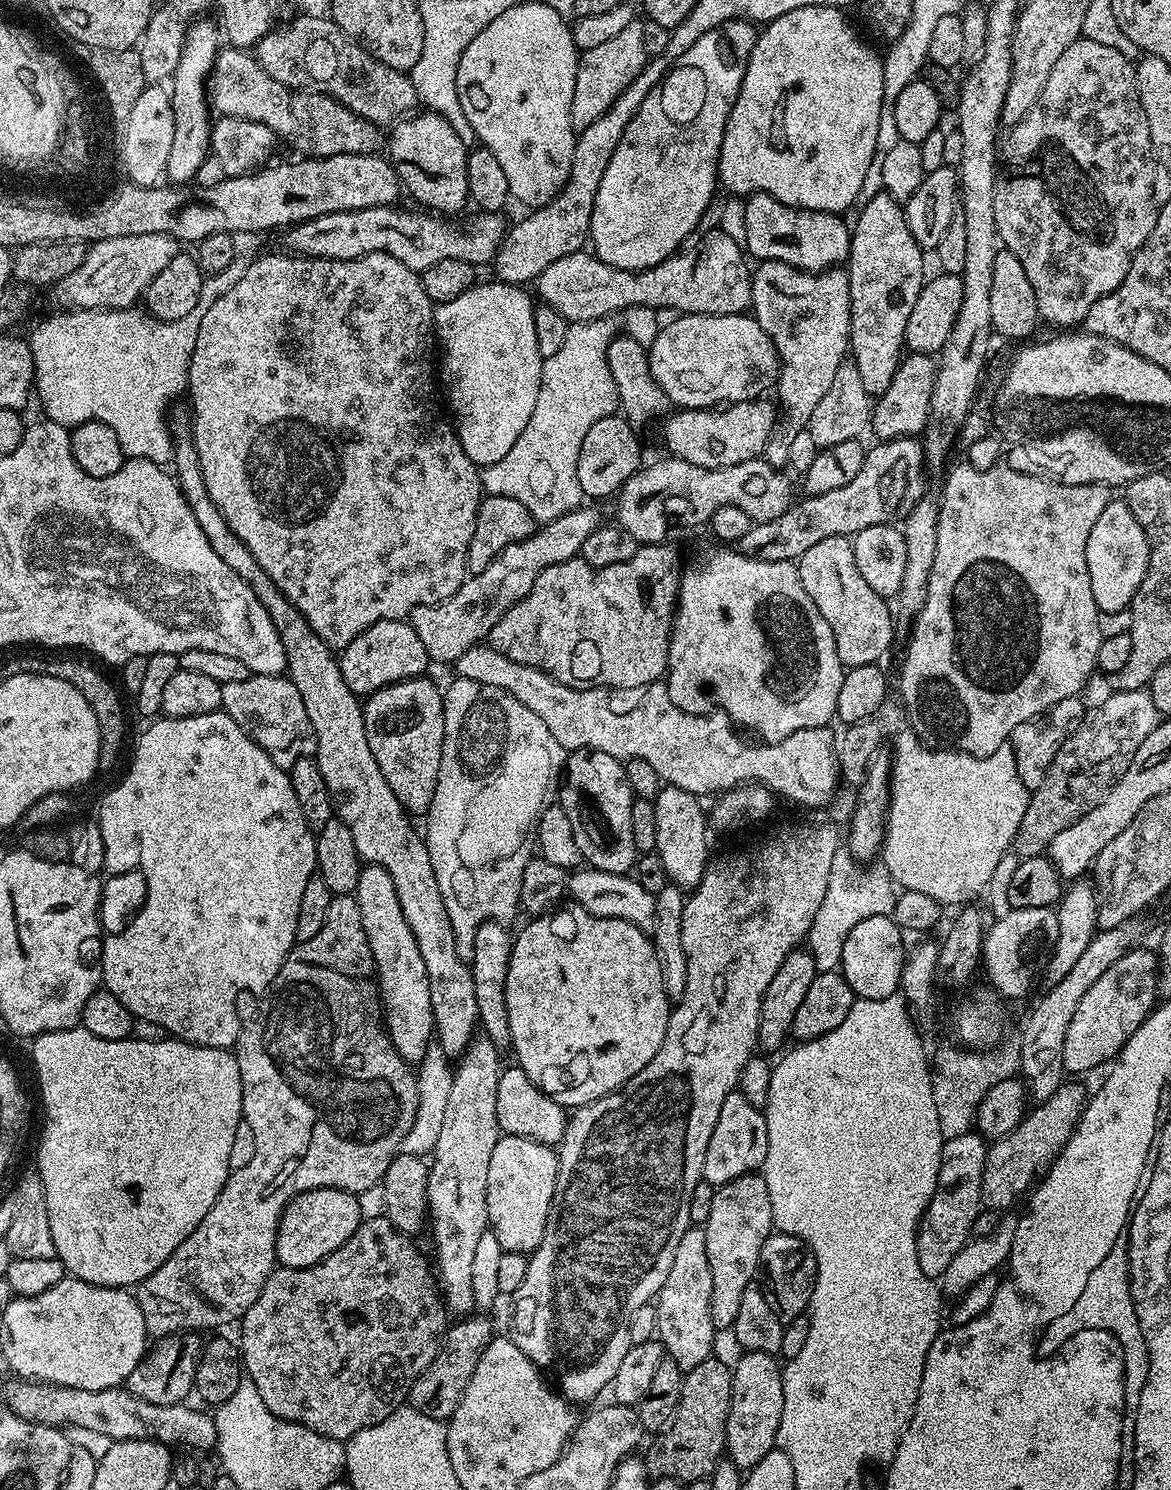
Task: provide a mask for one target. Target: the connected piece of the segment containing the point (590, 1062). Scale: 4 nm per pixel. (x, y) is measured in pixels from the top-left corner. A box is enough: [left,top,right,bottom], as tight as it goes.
[506,906,670,1110]

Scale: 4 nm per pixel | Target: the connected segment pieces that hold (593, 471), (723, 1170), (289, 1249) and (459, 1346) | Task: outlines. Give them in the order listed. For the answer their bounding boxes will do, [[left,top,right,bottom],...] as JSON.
[[578,414,642,497],[702,1091,768,1186],[276,1188,362,1268],[407,1315,494,1422]]

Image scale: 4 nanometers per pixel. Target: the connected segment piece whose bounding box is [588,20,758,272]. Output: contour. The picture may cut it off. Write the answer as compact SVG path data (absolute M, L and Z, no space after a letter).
M727 20L720 27L702 34L702 38L698 38L698 42L694 42L694 46L690 46L679 58L671 61L668 71L664 74L664 79L660 81L657 87L653 88L650 94L646 94L642 106L638 106L634 118L626 126L624 139L618 142L618 150L614 150L614 158L610 158L610 166L606 166L606 174L602 174L602 182L598 185L598 194L594 197L594 210L590 214L590 230L588 231L590 248L602 262L627 272L641 272L647 268L653 268L666 258L670 258L676 252L681 251L685 241L701 227L701 225L699 226L700 219L703 218L704 211L711 206L712 195L715 194L716 188L718 189L722 134L726 130L730 110L738 98L738 90L742 86L742 78L746 74L748 59L756 45L758 32L757 29L752 28L755 27L746 20Z

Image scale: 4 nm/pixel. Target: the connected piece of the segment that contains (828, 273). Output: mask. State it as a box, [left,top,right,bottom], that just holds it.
[750,260,850,470]

